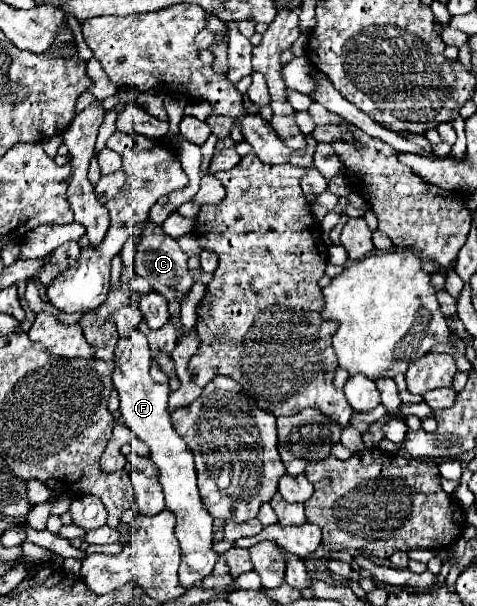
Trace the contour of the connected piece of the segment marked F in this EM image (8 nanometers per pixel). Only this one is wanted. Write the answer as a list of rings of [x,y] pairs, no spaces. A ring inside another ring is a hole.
[[[135,330],[129,338],[119,338],[115,348],[115,370],[113,370],[113,386],[119,392],[119,411],[125,424],[141,438],[149,450],[151,460],[159,468],[159,482],[165,492],[165,504],[177,516],[175,536],[181,544],[181,566],[179,566],[179,582],[185,588],[197,588],[205,576],[209,576],[219,558],[213,552],[213,518],[207,514],[201,504],[201,496],[197,490],[197,474],[193,464],[193,452],[187,448],[185,440],[171,428],[171,418],[167,410],[169,384],[157,384],[151,374],[151,356],[147,338]]]

